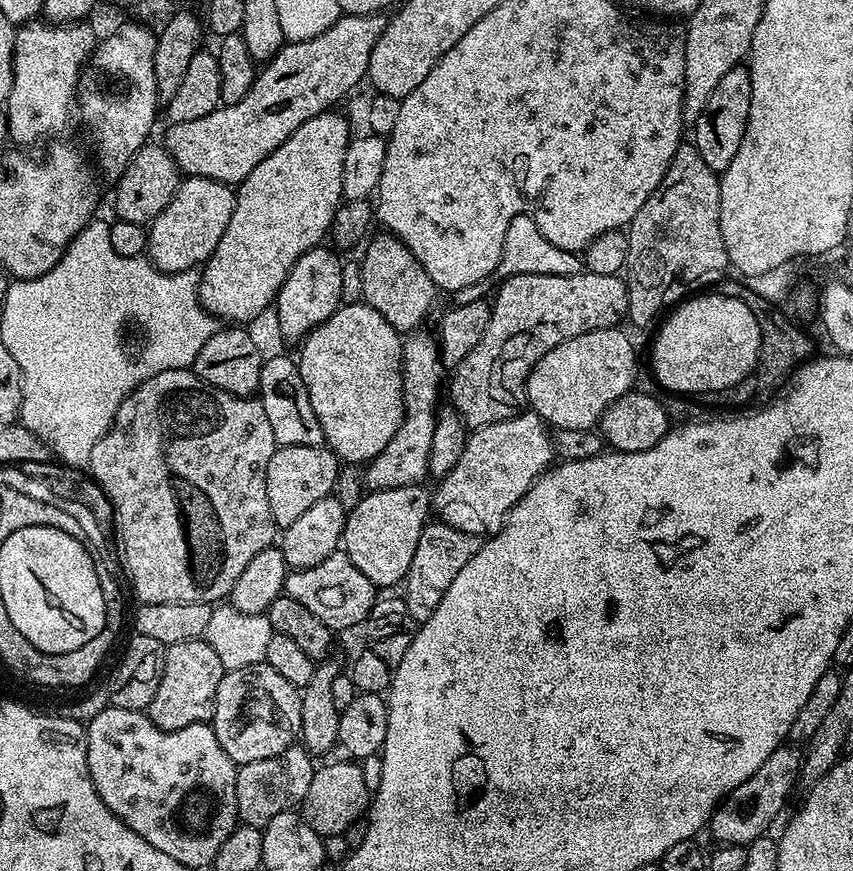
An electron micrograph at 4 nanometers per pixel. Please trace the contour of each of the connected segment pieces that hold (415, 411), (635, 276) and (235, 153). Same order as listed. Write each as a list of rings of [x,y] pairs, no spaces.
[[[413,330],[403,337],[404,365],[402,366],[402,391],[404,391],[404,421],[390,438],[386,450],[378,454],[363,469],[365,489],[368,492],[411,488],[419,485],[423,476],[429,475],[428,463],[434,442],[436,414],[441,407],[440,387],[445,387],[446,369],[440,361],[440,346],[435,335],[425,330]]]
[[[681,143],[660,187],[654,189],[650,198],[646,198],[642,210],[638,210],[632,219],[627,234],[627,319],[636,324],[648,324],[652,319],[655,321],[665,310],[681,303],[689,293],[699,293],[703,284],[712,284],[716,279],[719,281],[725,275],[723,272],[729,271],[728,251],[722,242],[720,229],[720,176],[710,170],[706,162],[702,162],[702,154],[698,154],[695,143]]]
[[[344,14],[334,22],[334,26],[314,38],[285,43],[284,47],[257,71],[256,80],[250,86],[246,98],[242,98],[242,102],[224,104],[202,118],[194,118],[194,122],[178,122],[167,129],[169,132],[166,149],[176,167],[185,177],[201,176],[229,186],[239,186],[250,174],[250,170],[254,170],[254,166],[258,166],[262,158],[274,154],[274,150],[278,150],[278,146],[282,146],[282,142],[286,142],[286,138],[290,138],[290,134],[294,134],[294,130],[298,130],[302,122],[310,122],[310,118],[333,109],[335,103],[359,80],[363,81],[367,77],[370,54],[374,54],[374,42],[382,38],[385,23],[385,17],[380,14]]]

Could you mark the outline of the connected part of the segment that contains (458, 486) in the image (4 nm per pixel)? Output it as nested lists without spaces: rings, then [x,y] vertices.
[[[531,410],[518,413],[512,420],[487,424],[469,431],[462,458],[434,488],[434,512],[443,523],[477,538],[498,534],[510,510],[530,490],[530,486],[553,467],[549,425]]]

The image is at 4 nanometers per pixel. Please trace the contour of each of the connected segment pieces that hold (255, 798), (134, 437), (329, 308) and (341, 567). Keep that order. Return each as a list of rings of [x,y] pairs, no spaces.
[[[303,746],[288,748],[274,758],[262,758],[258,762],[239,765],[236,770],[236,797],[240,820],[263,829],[270,822],[270,818],[274,818],[274,814],[295,809],[310,790],[313,771],[313,757]]]
[[[187,368],[178,370],[162,370],[162,374],[154,374],[141,382],[114,414],[114,422],[108,433],[98,438],[94,450],[90,450],[90,458],[86,465],[92,471],[98,487],[104,491],[106,499],[112,503],[112,516],[116,519],[116,548],[120,551],[120,564],[132,583],[132,592],[140,604],[157,604],[158,602],[198,602],[215,605],[231,593],[234,582],[242,570],[246,570],[254,554],[262,554],[262,550],[273,547],[278,536],[274,518],[270,514],[270,502],[266,498],[266,466],[270,466],[270,458],[277,450],[274,430],[270,427],[270,418],[266,418],[266,410],[259,398],[252,396],[235,396],[226,390],[210,388],[204,380],[199,380],[195,372]]]
[[[331,247],[311,248],[290,270],[286,282],[282,282],[280,293],[276,296],[274,313],[280,332],[288,340],[303,341],[309,332],[326,322],[342,307],[342,260]]]
[[[338,550],[326,558],[326,562],[318,562],[318,566],[297,568],[289,571],[284,583],[283,595],[294,598],[294,602],[302,602],[310,614],[318,614],[322,622],[333,630],[352,628],[355,624],[363,625],[368,619],[368,612],[378,599],[376,585],[350,562],[343,550]]]

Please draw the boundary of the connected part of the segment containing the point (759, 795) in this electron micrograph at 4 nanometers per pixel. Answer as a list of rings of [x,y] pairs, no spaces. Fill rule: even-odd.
[[[781,746],[758,766],[758,770],[742,786],[738,786],[727,796],[724,803],[712,813],[710,829],[717,845],[738,844],[747,846],[769,831],[768,827],[776,820],[776,815],[784,808],[792,787],[797,787],[802,763],[801,749],[796,746]]]

